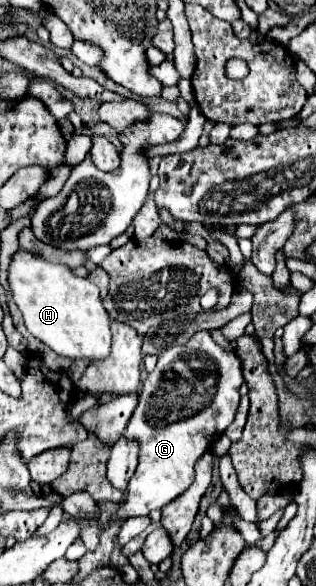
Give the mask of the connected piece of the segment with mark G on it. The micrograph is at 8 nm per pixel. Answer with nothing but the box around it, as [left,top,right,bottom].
[113,331,241,519]

